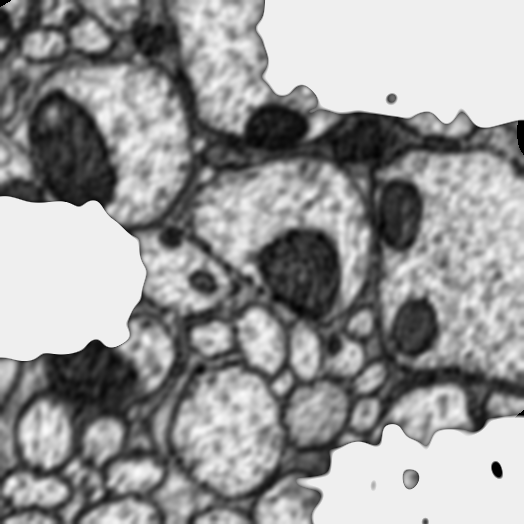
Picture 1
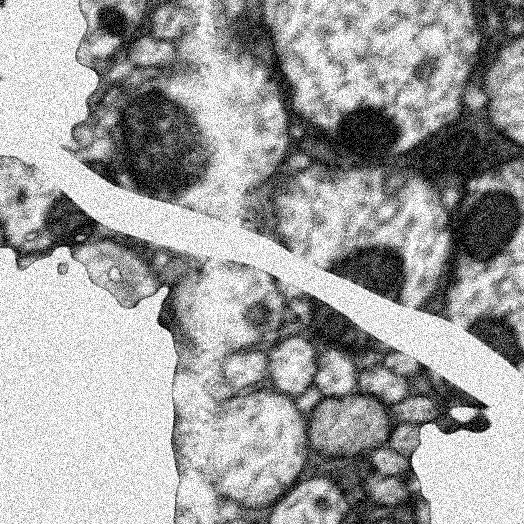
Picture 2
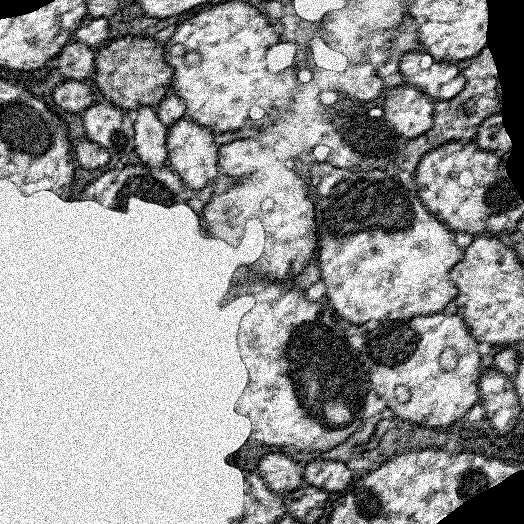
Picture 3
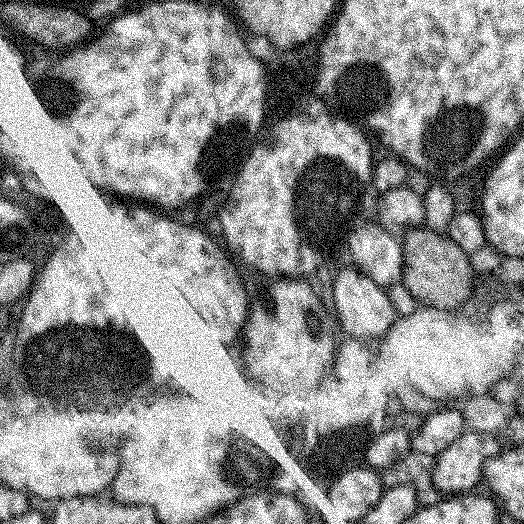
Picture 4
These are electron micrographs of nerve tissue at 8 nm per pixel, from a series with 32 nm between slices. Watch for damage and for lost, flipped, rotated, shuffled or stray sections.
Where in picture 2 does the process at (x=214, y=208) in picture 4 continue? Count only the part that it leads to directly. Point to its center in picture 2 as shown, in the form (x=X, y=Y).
(x=318, y=150)

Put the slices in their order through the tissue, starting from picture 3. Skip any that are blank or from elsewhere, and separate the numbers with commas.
3, 1, 2, 4

